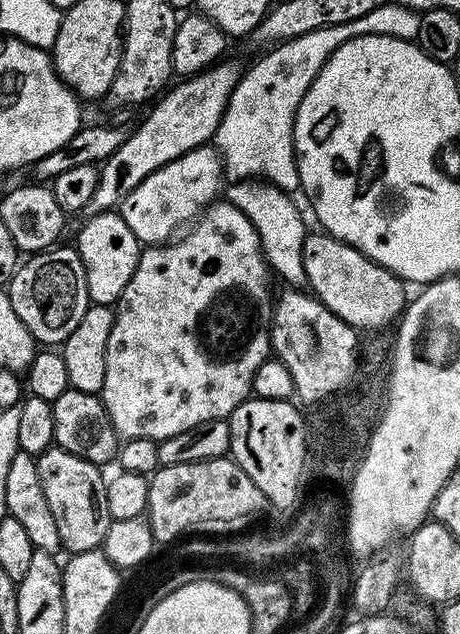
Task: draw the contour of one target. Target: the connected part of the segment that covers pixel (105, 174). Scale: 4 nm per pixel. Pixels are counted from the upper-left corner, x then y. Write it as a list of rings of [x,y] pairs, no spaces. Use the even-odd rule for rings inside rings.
[[[218,61],[209,70],[178,82],[181,83],[178,87],[170,86],[148,108],[149,116],[129,131],[127,141],[123,141],[123,145],[119,145],[119,149],[115,149],[113,156],[100,168],[95,193],[91,193],[91,201],[87,201],[85,206],[86,216],[114,210],[131,189],[155,173],[155,169],[183,157],[188,151],[206,146],[216,136],[217,126],[221,124],[229,99],[243,74],[243,67],[239,64],[225,62]]]

